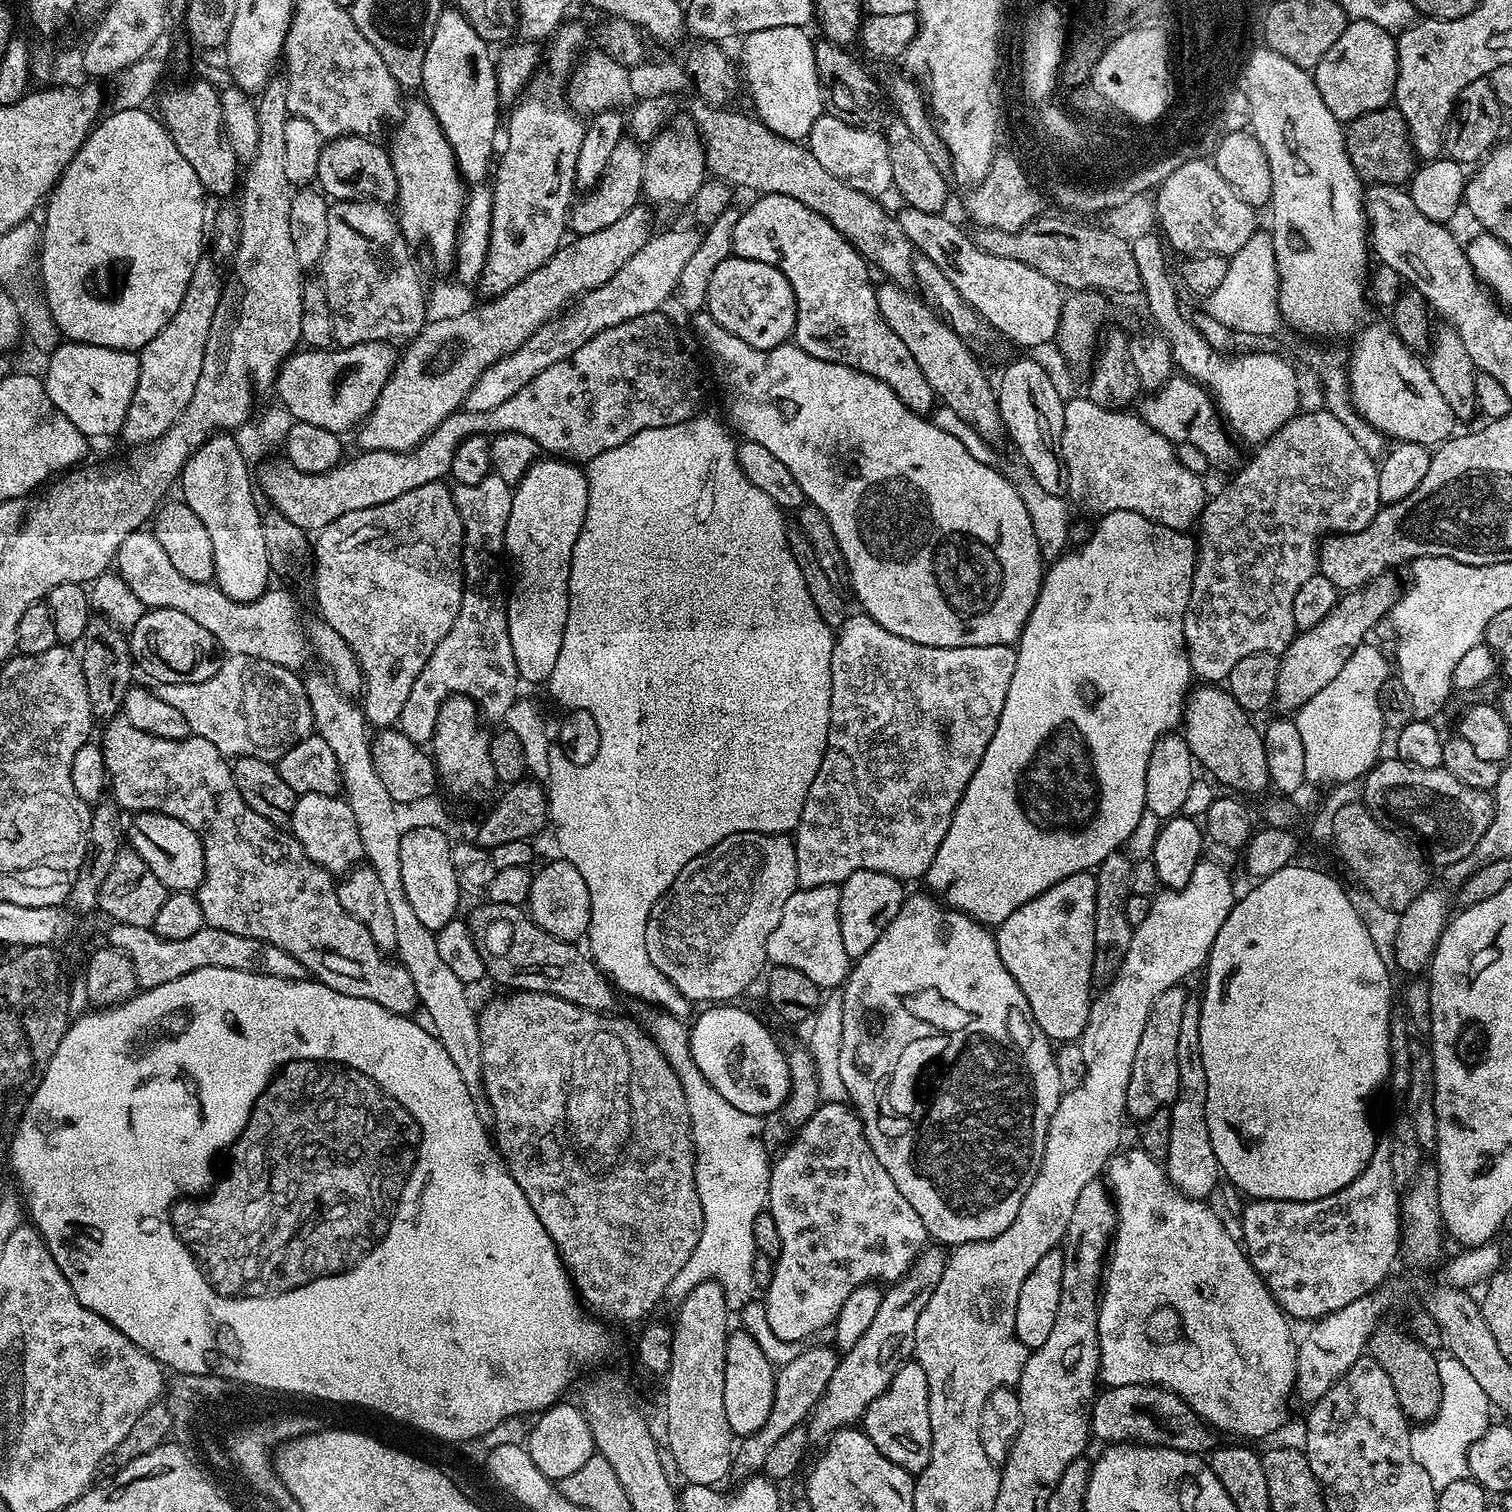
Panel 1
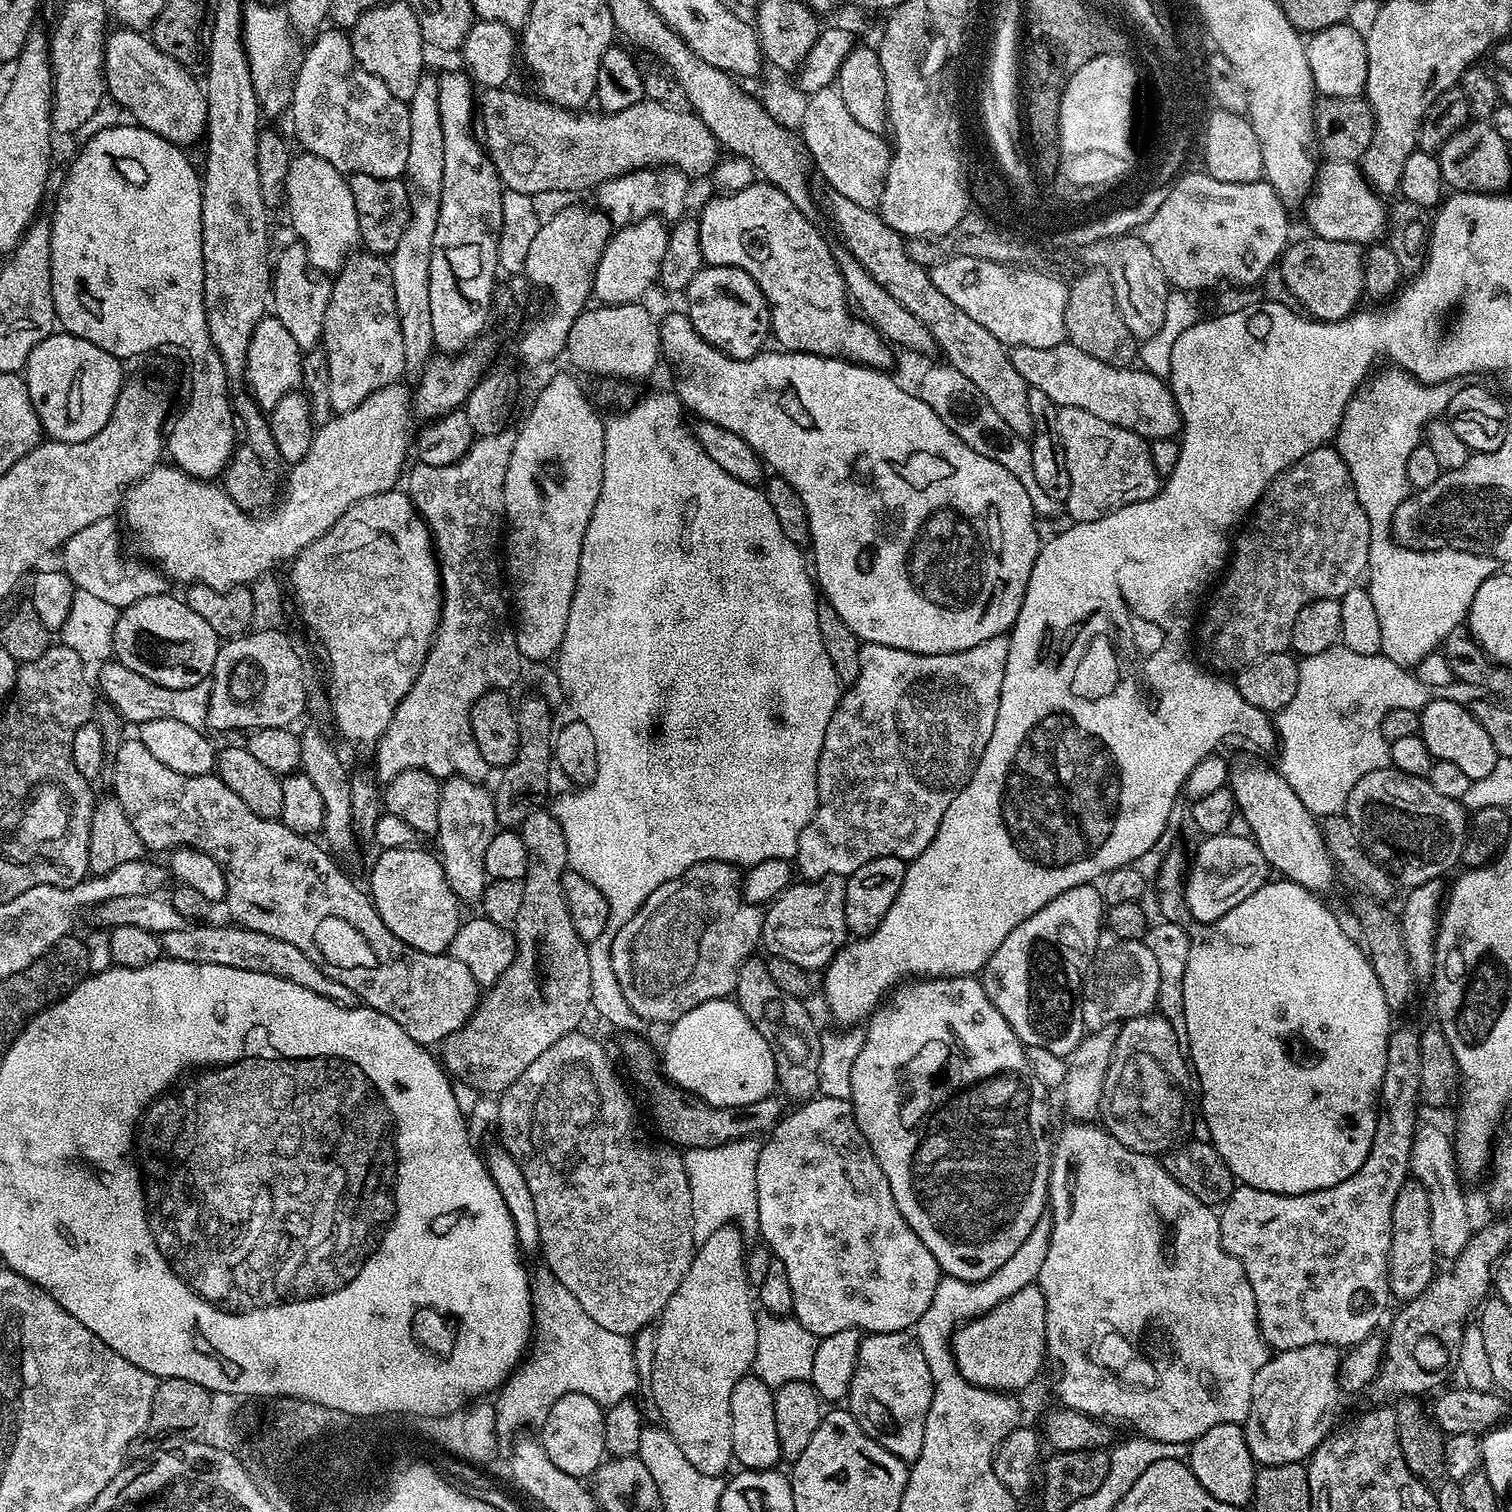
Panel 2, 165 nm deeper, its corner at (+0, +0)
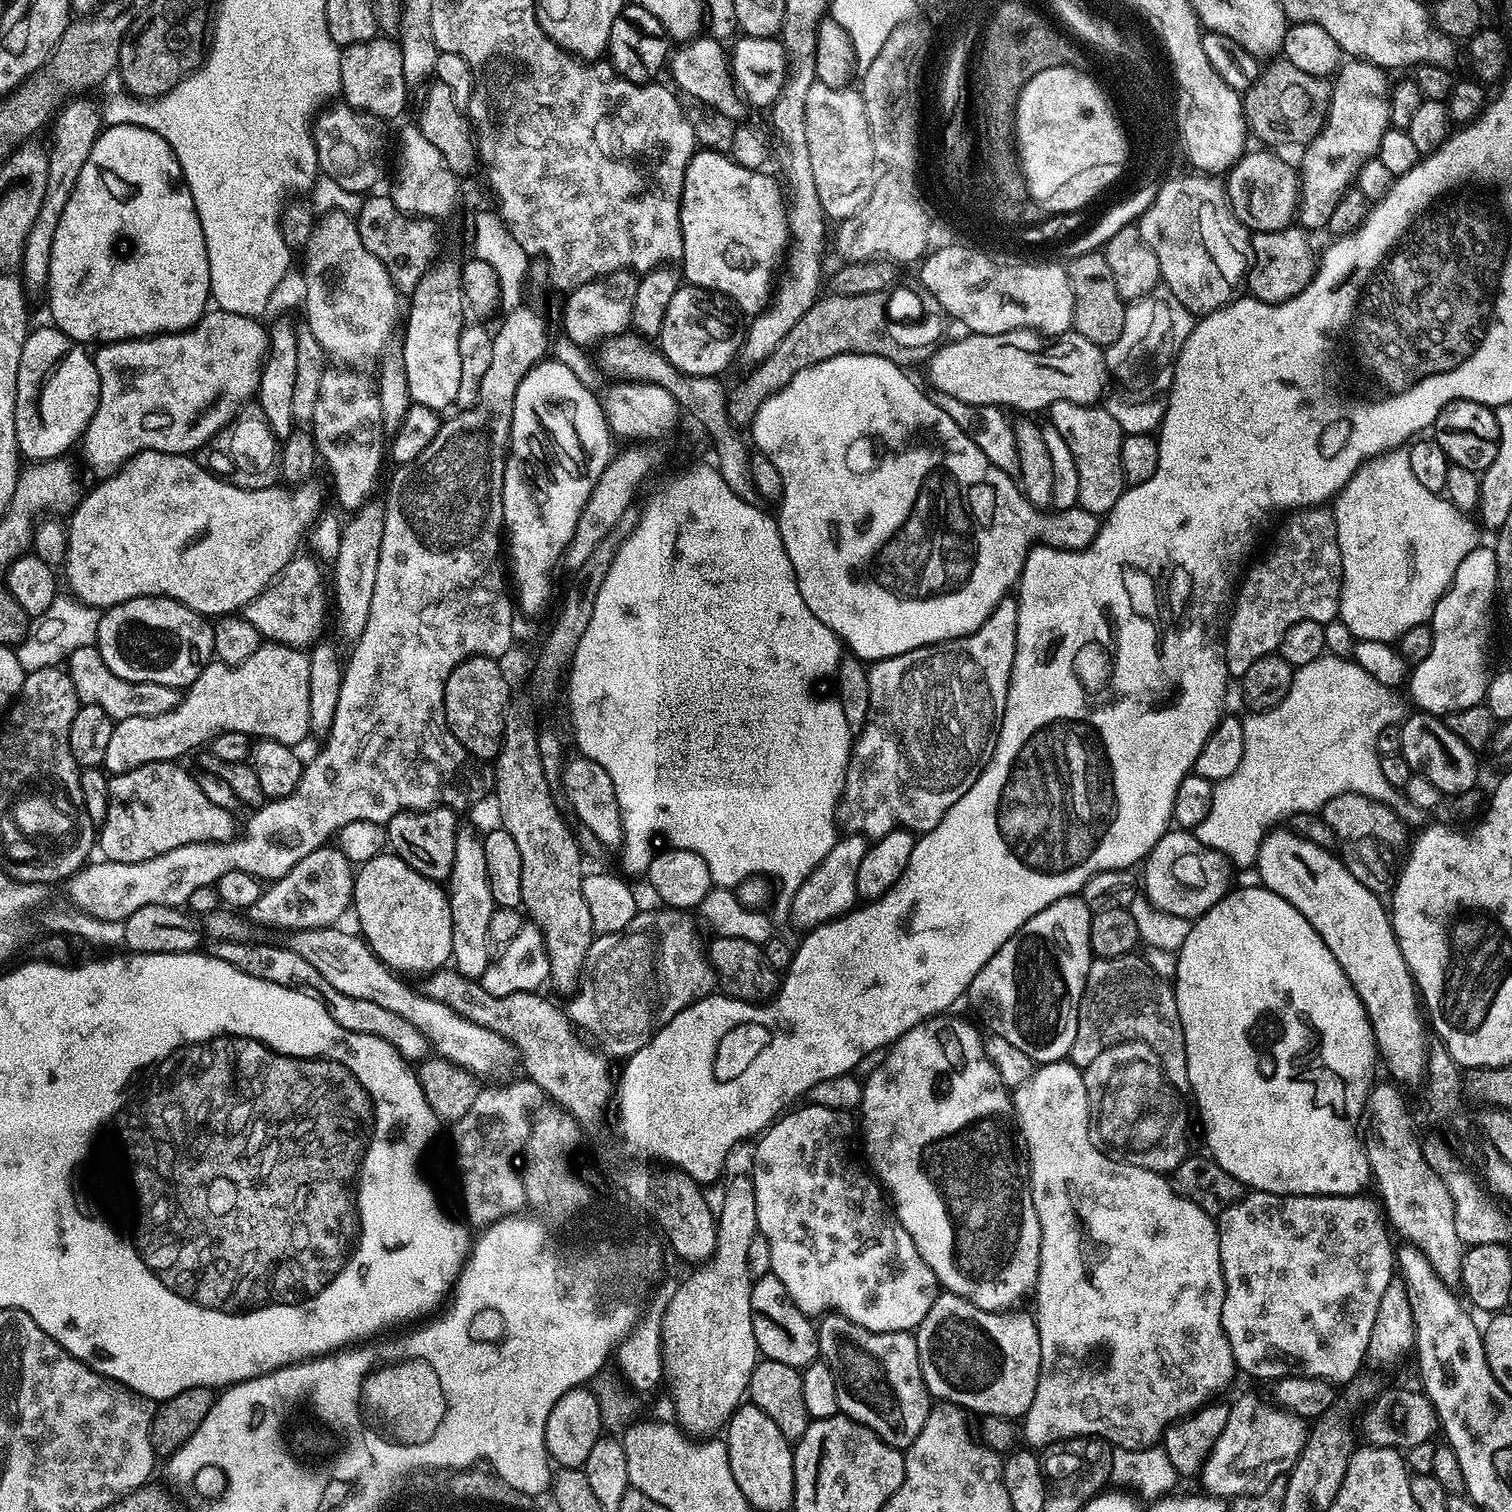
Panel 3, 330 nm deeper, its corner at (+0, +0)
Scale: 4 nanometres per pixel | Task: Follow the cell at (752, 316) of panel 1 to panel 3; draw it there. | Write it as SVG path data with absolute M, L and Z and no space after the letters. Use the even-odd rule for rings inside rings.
M690 283L681 286L674 298L670 298L666 318L662 318L658 347L680 372L719 377L735 356L737 359L742 348L742 328L719 302L713 293Z

